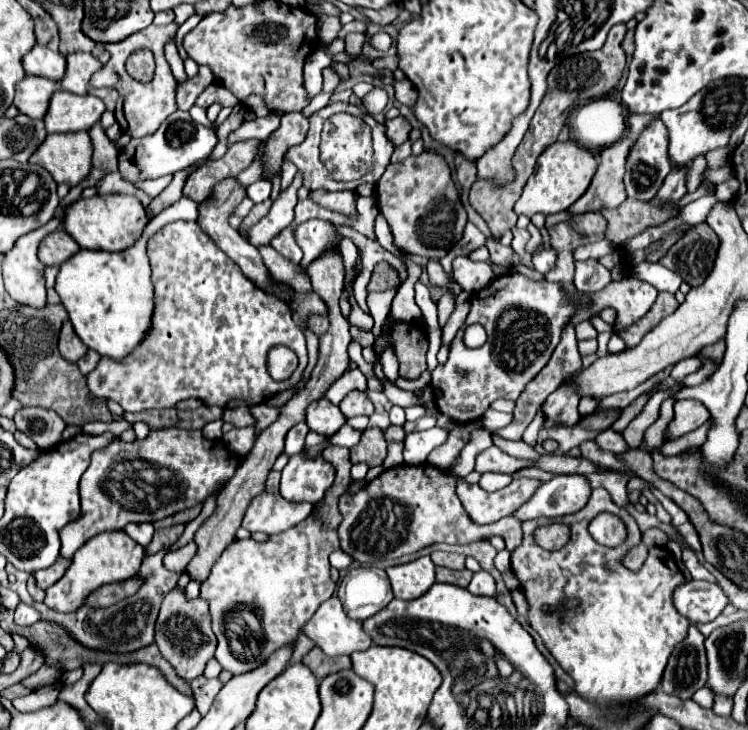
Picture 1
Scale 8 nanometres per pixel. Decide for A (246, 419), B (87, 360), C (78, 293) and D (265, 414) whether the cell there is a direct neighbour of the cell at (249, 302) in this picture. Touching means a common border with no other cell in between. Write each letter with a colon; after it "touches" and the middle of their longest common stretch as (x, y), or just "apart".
A: touches (237, 407)
B: touches (95, 367)
C: touches (153, 289)
D: touches (257, 403)

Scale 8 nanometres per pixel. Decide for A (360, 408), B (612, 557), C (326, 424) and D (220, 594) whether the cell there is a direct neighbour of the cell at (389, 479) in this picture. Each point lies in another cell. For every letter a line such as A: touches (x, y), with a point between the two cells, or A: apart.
A: apart
B: touches (522, 538)
C: apart
D: touches (338, 538)

